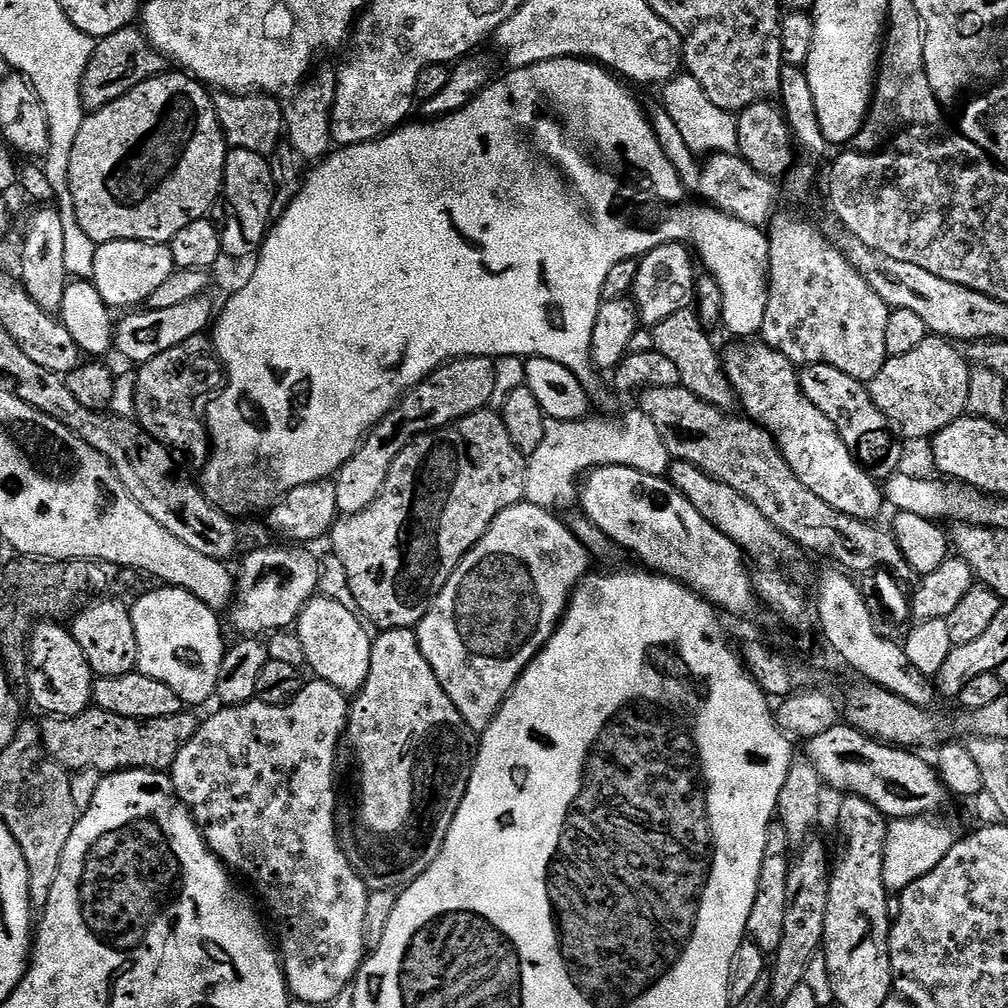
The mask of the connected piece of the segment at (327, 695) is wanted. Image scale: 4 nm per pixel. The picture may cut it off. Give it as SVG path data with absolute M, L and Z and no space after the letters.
M319 678L305 683L300 693L288 701L287 704L263 704L254 699L247 704L233 704L221 707L221 712L216 712L208 721L201 723L196 733L182 746L178 758L173 762L170 769L172 786L176 789L176 799L181 800L188 808L188 813L194 818L199 826L204 840L208 843L208 849L220 859L225 868L231 870L237 877L245 876L256 887L258 895L264 899L272 920L276 923L275 935L278 937L278 951L280 962L284 965L284 977L288 983L289 993L296 1000L306 1002L310 1006L326 1006L338 998L338 994L349 989L355 981L360 965L366 959L366 945L364 931L366 930L366 902L368 901L369 889L362 882L360 875L350 866L342 846L336 826L336 784L338 785L336 771L336 750L340 747L340 741L344 738L344 728L348 725L348 710L350 700L343 692L339 692L330 682Z

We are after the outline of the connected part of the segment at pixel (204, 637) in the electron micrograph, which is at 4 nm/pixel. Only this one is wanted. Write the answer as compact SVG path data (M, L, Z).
M156 586L153 592L138 597L131 609L134 638L138 640L137 669L150 678L158 678L158 682L166 682L166 686L170 686L170 690L174 690L185 705L204 704L208 699L211 701L216 694L218 670L222 670L222 658L226 651L218 612L206 606L206 602L194 598L194 594L171 586Z

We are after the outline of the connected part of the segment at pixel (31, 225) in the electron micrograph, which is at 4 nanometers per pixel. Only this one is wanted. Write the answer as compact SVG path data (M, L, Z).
M40 206L28 220L28 229L24 232L24 245L20 248L20 272L18 279L24 285L27 294L42 308L56 314L63 306L63 295L70 281L64 257L64 235L62 214L55 206Z

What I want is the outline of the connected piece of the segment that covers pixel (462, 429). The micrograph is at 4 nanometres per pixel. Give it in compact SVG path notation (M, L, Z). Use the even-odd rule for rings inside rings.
M496 410L466 414L466 418L458 418L444 428L424 432L410 441L400 451L398 458L394 458L394 466L390 466L390 474L386 474L386 486L382 486L382 492L378 494L378 498L374 498L374 502L370 502L370 506L366 506L366 510L362 510L353 516L337 519L336 525L332 527L330 533L330 541L332 540L330 552L337 556L338 562L342 564L342 569L345 570L350 592L353 594L354 601L359 608L359 615L376 624L377 629L380 630L389 628L415 629L421 618L427 614L432 597L440 591L440 587L447 582L450 574L460 565L460 560L464 555L484 537L486 530L490 530L494 518L498 518L498 514L502 514L502 510L506 510L524 500L527 469L528 461L526 457L520 453L518 446L514 446L514 441L510 439L510 430L506 430L504 425L503 415Z

